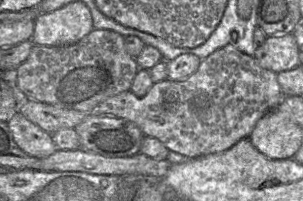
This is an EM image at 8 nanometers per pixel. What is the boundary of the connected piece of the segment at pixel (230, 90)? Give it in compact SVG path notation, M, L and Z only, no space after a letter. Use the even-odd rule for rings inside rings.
M228 44L202 59L195 73L182 81L165 79L153 83L143 97L125 91L107 98L91 111L59 108L47 103L23 99L18 111L29 121L44 131L53 134L63 128L74 128L85 118L92 115L110 115L135 123L145 136L155 137L170 151L189 159L223 152L243 138L249 138L256 123L268 112L275 109L284 95L277 81L277 73L260 67L253 56L247 55Z

